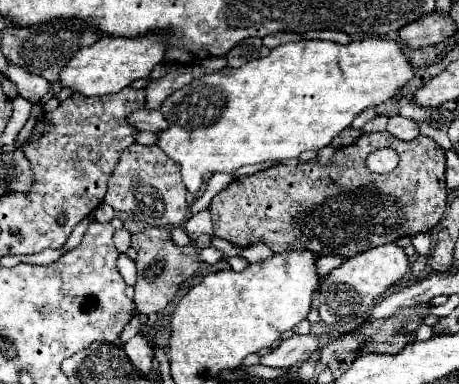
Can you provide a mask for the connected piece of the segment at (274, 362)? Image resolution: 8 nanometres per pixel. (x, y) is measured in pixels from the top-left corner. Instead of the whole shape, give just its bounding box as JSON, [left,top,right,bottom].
[260,334,320,368]

